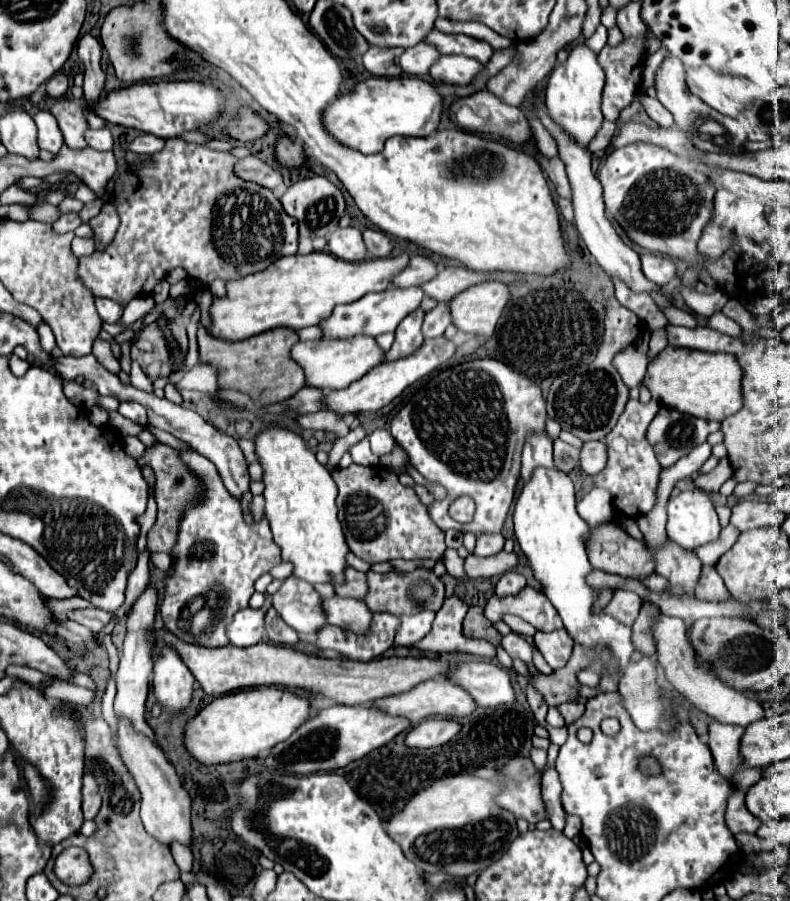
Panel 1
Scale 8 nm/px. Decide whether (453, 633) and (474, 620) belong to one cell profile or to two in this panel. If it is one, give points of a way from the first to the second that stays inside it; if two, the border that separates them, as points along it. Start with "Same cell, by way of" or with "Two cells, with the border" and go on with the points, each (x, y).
Two cells, with the border (469, 606), (464, 624), (462, 625), (463, 632), (470, 636), (470, 639), (485, 639), (496, 647)

